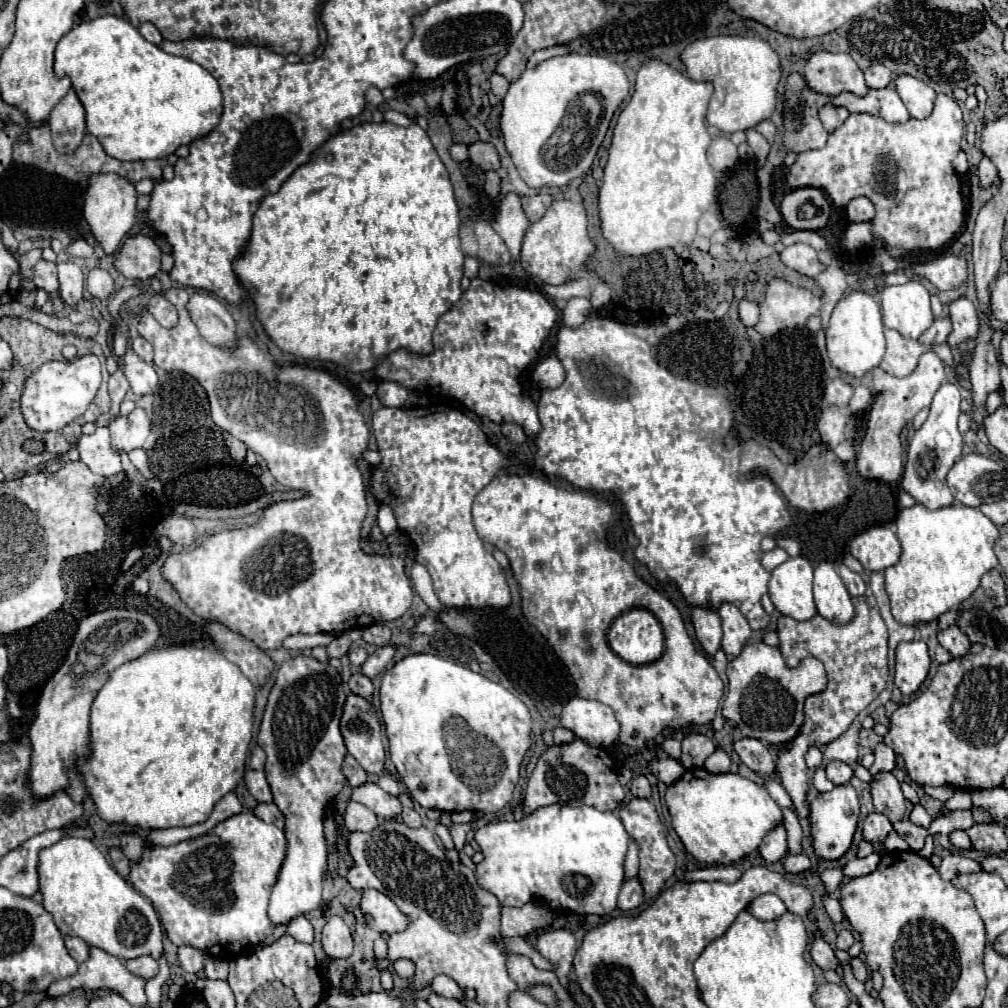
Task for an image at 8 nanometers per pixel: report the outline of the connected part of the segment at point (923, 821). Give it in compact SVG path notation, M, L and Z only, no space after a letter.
M914 804L914 810L910 812L910 822L918 824L918 826L922 826L922 828L928 828L928 826L932 824L932 820L934 820L934 818L924 810L922 804Z

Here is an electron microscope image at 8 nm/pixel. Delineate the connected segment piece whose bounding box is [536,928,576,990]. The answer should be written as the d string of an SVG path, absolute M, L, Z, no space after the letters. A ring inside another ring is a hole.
M550 930L542 932L536 940L536 950L554 966L554 974L560 984L568 990L568 976L572 968L572 958L576 954L576 938L570 930Z

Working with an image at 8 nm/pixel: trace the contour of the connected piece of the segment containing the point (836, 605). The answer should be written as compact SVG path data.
M820 562L814 568L814 602L818 614L834 624L848 624L852 620L854 608L850 594L832 562Z

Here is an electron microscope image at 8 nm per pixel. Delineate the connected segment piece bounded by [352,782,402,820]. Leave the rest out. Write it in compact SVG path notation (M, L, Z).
M364 782L362 786L352 790L352 800L368 806L380 820L394 820L402 812L402 804L398 798L384 792L374 782Z

